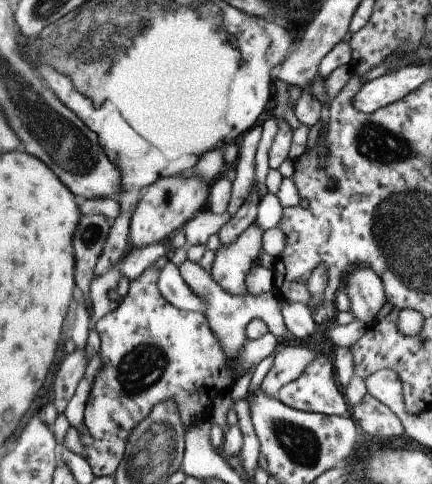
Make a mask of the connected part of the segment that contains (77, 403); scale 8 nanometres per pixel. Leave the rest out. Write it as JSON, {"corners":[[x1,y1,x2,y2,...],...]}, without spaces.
{"corners":[[96,352,90,360,88,360,88,368,86,368,86,376,80,382,80,388,76,392,76,396,72,398,66,414,72,422,72,428,80,430,82,436,82,444,88,448,90,446,90,430,88,430,88,422,86,422,86,410,88,410,88,394,92,390,92,382,98,374,98,370,102,368,102,356,100,352]]}

